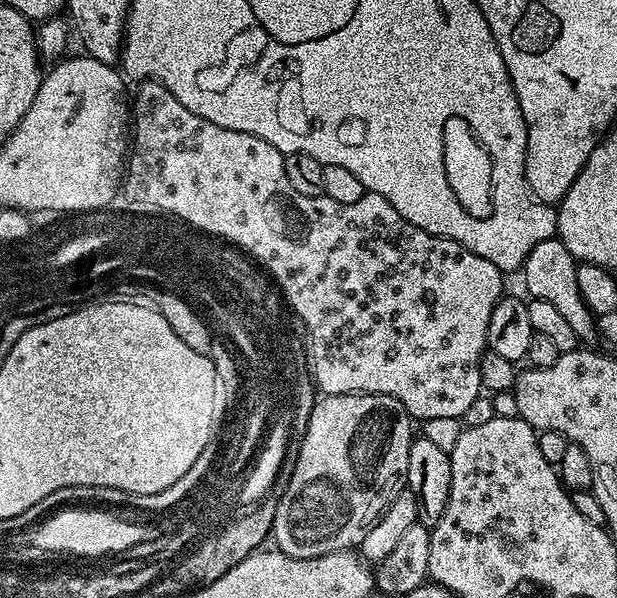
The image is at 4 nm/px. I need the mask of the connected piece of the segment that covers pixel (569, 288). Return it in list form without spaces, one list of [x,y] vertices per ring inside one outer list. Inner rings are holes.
[[[551,237],[547,241],[539,241],[539,245],[535,245],[535,249],[531,249],[531,253],[527,253],[525,263],[519,268],[519,275],[525,278],[525,287],[529,290],[527,293],[529,299],[547,301],[567,320],[567,325],[571,325],[571,329],[577,334],[577,338],[582,344],[593,345],[596,344],[593,342],[599,339],[597,315],[593,313],[580,295],[579,280],[576,276],[578,266],[579,261],[569,252],[567,245],[563,245],[561,239]]]

